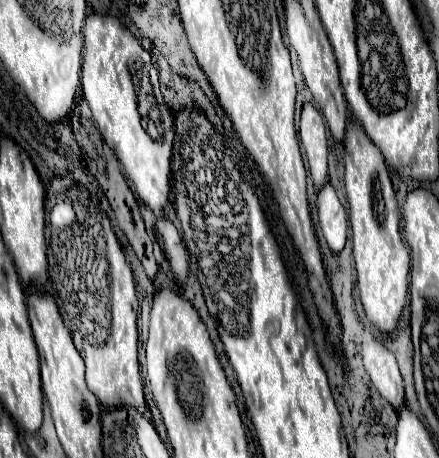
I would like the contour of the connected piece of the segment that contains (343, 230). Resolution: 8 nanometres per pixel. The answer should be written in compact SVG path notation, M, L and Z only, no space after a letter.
M325 183L323 189L319 191L317 209L319 209L319 223L327 239L327 245L331 247L333 253L339 253L347 239L347 215L331 183Z

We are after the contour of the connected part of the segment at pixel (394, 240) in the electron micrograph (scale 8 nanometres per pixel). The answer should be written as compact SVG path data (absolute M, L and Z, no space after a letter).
M357 121L347 125L345 135L345 189L349 201L349 223L353 233L353 259L357 287L367 319L379 331L393 331L405 305L409 285L409 251L399 235L399 209L383 155L363 133Z

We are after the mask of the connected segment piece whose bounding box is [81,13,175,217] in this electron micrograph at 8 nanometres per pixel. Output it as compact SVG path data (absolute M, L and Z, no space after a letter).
M91 13L83 27L85 37L85 55L81 71L81 89L83 97L89 103L93 119L105 143L117 155L127 179L133 183L137 197L153 211L155 217L163 217L163 207L171 201L171 155L173 155L173 117L169 107L163 101L159 91L159 75L153 67L149 51L145 51L139 41L125 31L117 19Z

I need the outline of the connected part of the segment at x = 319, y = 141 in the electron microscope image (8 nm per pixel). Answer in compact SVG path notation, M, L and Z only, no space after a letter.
M305 103L301 111L301 123L299 123L299 139L307 155L309 173L317 189L327 181L327 133L323 115L311 105Z

